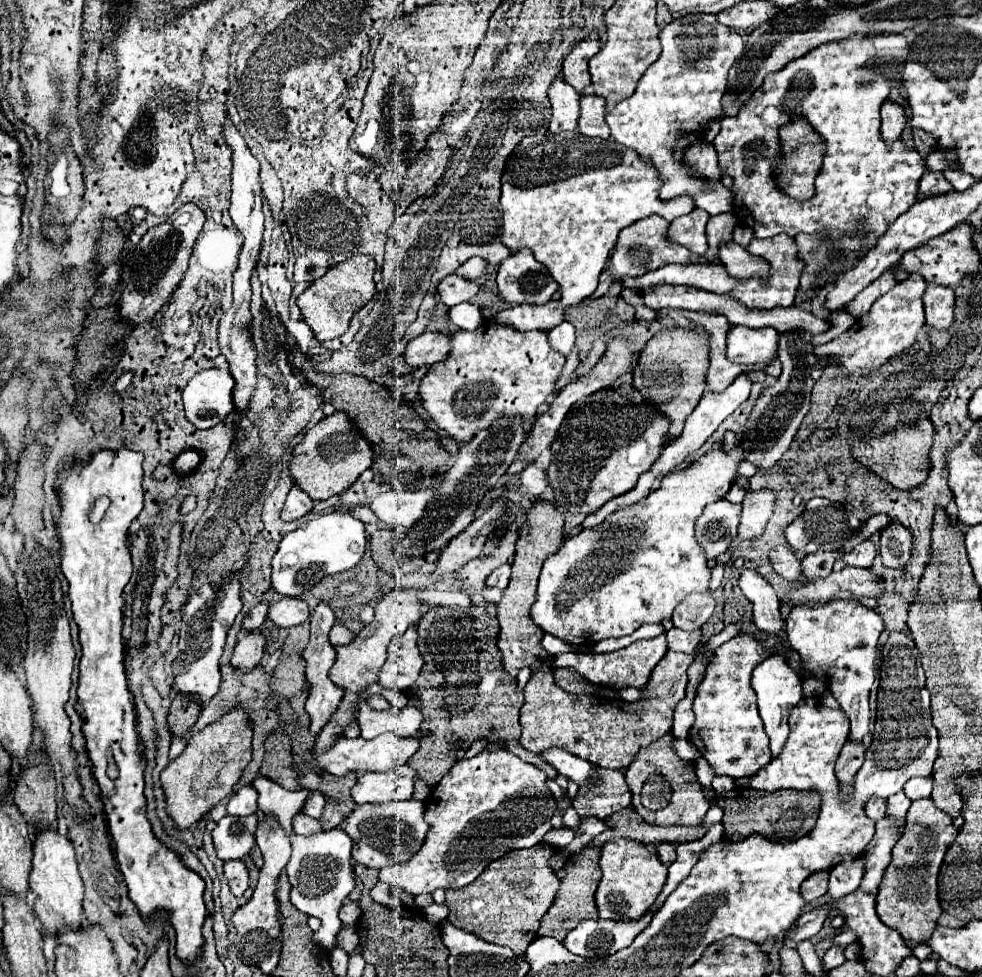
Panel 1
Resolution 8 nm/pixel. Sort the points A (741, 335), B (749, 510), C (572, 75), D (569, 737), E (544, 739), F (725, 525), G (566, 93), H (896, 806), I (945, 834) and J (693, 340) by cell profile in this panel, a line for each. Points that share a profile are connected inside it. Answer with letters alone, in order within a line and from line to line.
A
B
C
D E
F
G
H
I
J

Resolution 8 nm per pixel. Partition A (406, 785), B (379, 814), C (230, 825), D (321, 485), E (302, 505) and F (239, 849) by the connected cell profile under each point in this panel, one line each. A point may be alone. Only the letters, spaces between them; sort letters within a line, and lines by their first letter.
A
B
C F
D
E

